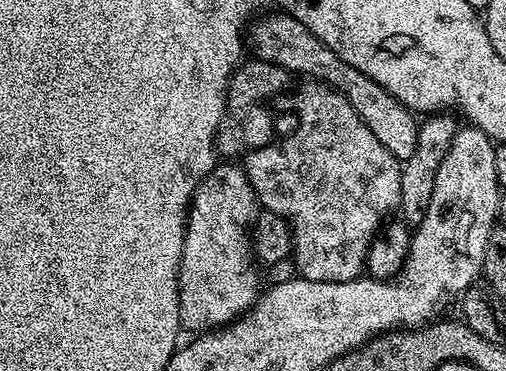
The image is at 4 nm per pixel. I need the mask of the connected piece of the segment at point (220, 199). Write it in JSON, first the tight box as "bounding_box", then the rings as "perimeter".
{"bounding_box":[180,161,262,332],"perimeter":[[[221,161],[196,186],[196,191],[192,194],[192,201],[188,208],[188,224],[184,227],[184,254],[180,258],[180,324],[185,331],[196,330],[192,332],[207,332],[227,326],[229,322],[235,322],[236,319],[244,317],[256,305],[256,300],[262,293],[262,285],[260,286],[260,274],[256,271],[258,259],[254,253],[254,238],[250,231],[253,229],[257,213],[258,203],[256,193],[250,184],[248,174],[244,170],[243,165],[236,163],[235,166],[232,162]]]}

